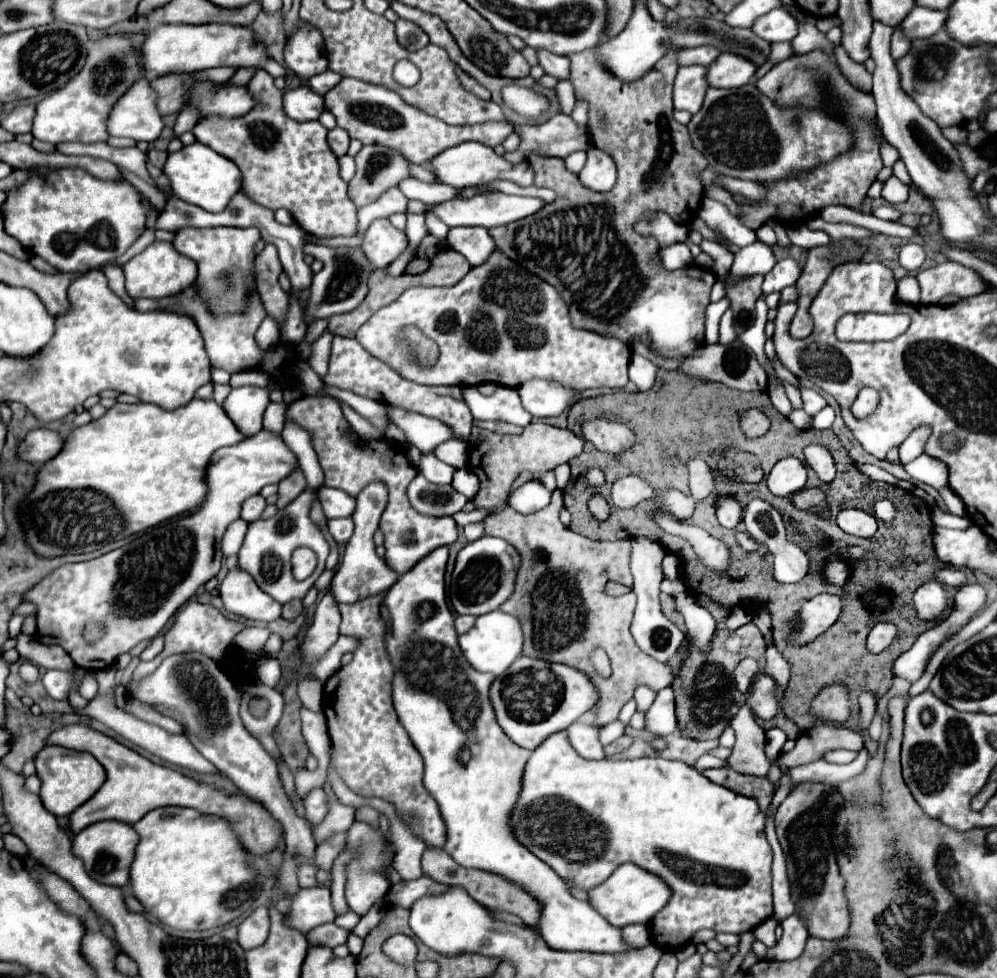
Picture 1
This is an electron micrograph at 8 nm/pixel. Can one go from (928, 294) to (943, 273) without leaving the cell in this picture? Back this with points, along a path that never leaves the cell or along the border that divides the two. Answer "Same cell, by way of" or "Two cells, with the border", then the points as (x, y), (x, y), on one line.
Same cell, by way of (926, 295), (930, 299)

